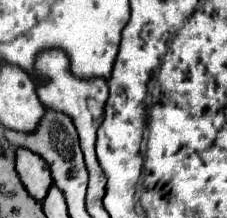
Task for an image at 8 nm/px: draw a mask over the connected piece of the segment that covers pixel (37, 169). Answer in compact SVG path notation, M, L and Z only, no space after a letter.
M18 147L16 149L16 171L24 183L24 187L28 189L28 193L42 201L44 195L48 193L48 187L52 185L52 175L50 175L50 167L44 159L40 159L40 155Z

